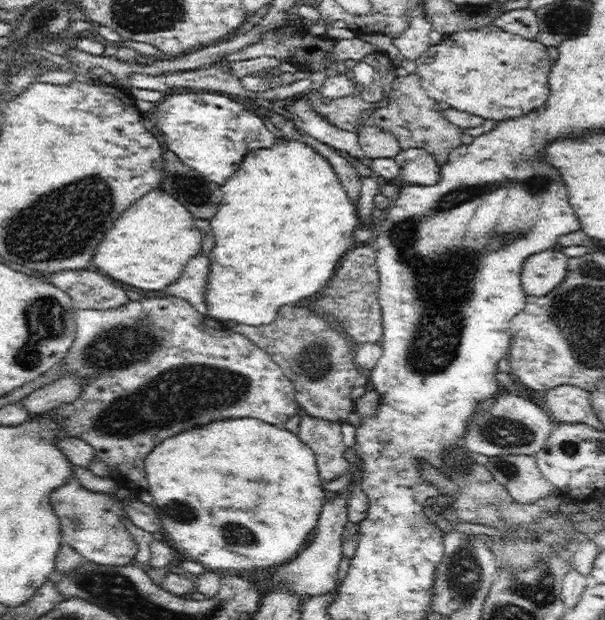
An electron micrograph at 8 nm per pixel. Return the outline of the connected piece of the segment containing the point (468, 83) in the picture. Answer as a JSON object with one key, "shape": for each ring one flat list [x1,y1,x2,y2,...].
{"shape":[[491,24,446,34,441,43,429,45,419,58,415,58,415,64,423,88,431,98,449,104,451,108,499,122,527,114,546,103,549,94,548,74,552,67,547,47,539,40,525,40,524,36]]}

